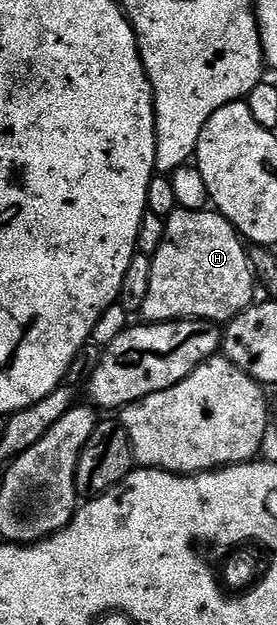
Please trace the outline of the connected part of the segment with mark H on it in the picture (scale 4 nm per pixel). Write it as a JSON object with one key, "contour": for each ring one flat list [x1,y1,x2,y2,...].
{"contour":[[177,207,166,217,164,241,151,257,150,291,139,315,147,323,163,324,174,320,227,322,242,314,252,307,252,295,258,292,256,273,244,247,236,227,219,212]]}

